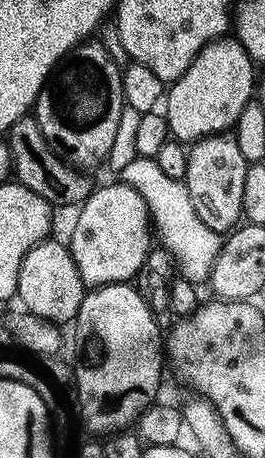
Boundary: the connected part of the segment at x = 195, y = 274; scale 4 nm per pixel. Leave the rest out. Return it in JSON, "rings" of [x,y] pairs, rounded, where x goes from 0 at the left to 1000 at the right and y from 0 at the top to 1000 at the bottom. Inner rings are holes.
{"rings":[[[517,343],[449,373],[445,382],[464,397],[487,400],[506,413],[521,413],[521,421],[536,421],[536,439],[551,439],[558,450],[585,511],[611,539],[649,557],[675,598],[694,598],[725,618],[770,618],[823,570],[838,513],[834,507],[792,500],[792,491],[777,491],[762,474],[747,474],[691,397],[657,386],[626,386],[626,378],[596,369],[585,345]]]}

